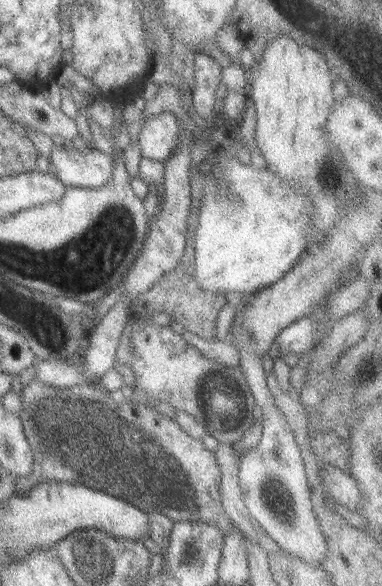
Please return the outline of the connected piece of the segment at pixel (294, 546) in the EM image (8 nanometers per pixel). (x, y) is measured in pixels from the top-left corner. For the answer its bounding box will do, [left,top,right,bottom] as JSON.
[223,322,327,566]

